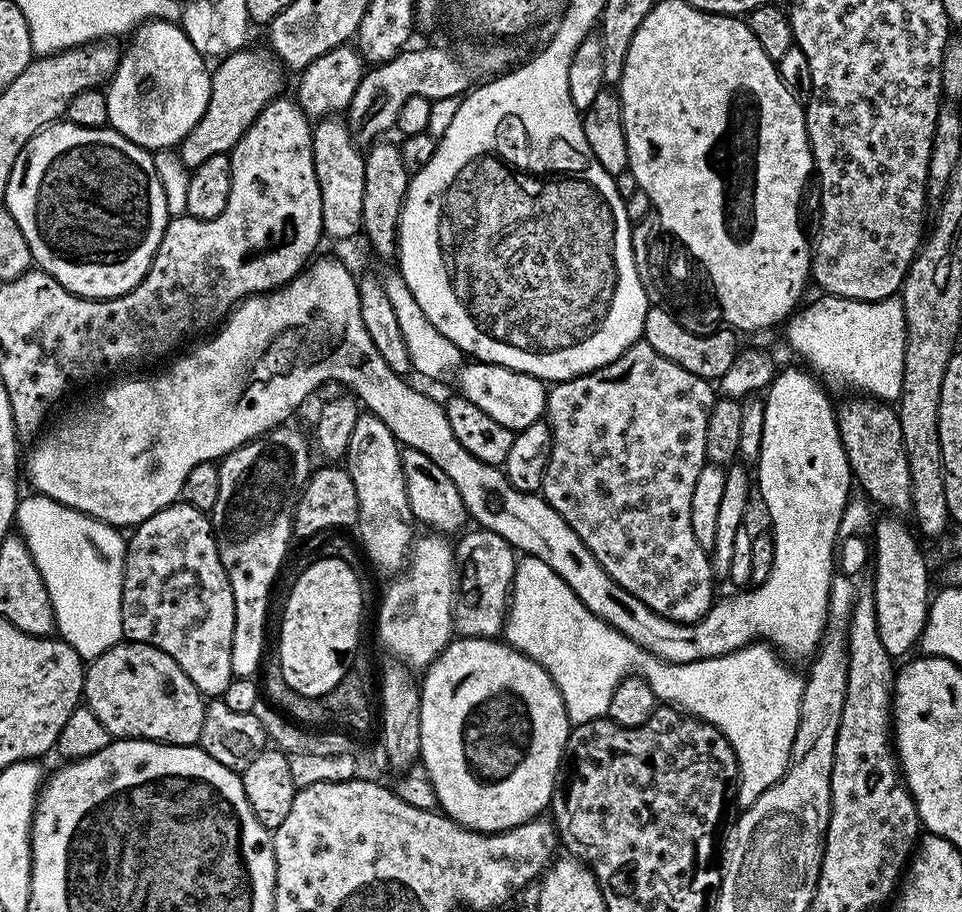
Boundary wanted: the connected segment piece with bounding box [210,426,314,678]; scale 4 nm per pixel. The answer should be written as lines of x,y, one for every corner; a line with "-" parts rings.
288,427
274,428
257,440
243,444
241,448
229,452
218,464
218,498
210,511
210,519
212,532
216,536
218,558
222,558
230,590
234,590
234,646
230,650
230,662
232,675
236,678
252,678
261,671
265,659
264,627
268,624
268,599
272,596
272,583
280,572
280,563
288,556
288,543
294,540
296,504
314,471
312,456
308,453
309,437
307,440
298,429

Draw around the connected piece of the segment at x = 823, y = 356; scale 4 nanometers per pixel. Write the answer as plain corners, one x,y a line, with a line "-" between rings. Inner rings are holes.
827,294
819,298
821,300
814,301
805,312
797,311
787,321
793,350
808,352
817,368
815,371
832,384
857,388
860,391
857,393
867,394
881,402
899,401
906,350
903,299
880,300
871,304

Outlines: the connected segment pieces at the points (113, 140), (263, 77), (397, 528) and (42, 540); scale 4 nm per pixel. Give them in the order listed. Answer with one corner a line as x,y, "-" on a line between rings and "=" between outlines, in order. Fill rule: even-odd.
57,122
32,135
31,140
26,142
26,146
18,154
14,162
14,170
10,170
10,182
6,186
6,194
2,200
10,214
13,215
14,221
18,222
18,227
25,235
26,242
29,243
35,267
54,277
70,294
87,300
109,300
134,291
144,281
144,276
150,270
152,259
162,242
162,234
170,219
166,206
166,194
163,193
162,182
155,173
152,155
149,149
130,142
111,126
83,128
77,124
=
248,51
231,53
217,63
220,64
217,68
211,69
212,85
206,114
178,145
180,158
189,170
202,166
202,162
206,162
206,158
214,154
231,153
232,147
244,137
258,114
262,114
265,106
283,93
280,91
284,88
285,69
275,59
270,58
267,51
=
371,414
358,416
350,435
346,467
354,482
354,494
358,494
360,540
369,558
391,574
403,569
414,543
414,519
407,500
401,451
386,422
=
39,494
31,495
26,497
25,500
23,497
17,503
14,524
17,529
20,527
18,529
19,535
26,542
26,546
30,550
30,554
34,558
38,570
42,574
42,582
46,582
46,590
50,594
50,602
52,603
54,618
56,619
56,632
59,639
64,640
81,658
100,656
106,650
110,650
115,644
121,643
124,640
124,631
122,630
122,578
124,577
125,537
111,524
103,524
100,520
96,520
92,516
87,516
84,512
62,506
45,496

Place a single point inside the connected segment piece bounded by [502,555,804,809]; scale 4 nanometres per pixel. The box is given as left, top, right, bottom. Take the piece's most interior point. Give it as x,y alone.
752,698

